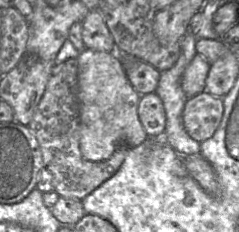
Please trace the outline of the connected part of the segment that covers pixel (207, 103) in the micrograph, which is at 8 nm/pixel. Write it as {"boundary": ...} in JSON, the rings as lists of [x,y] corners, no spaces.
{"boundary":[[[207,92],[189,98],[184,106],[182,119],[188,135],[202,143],[211,138],[223,116],[223,100]]]}

